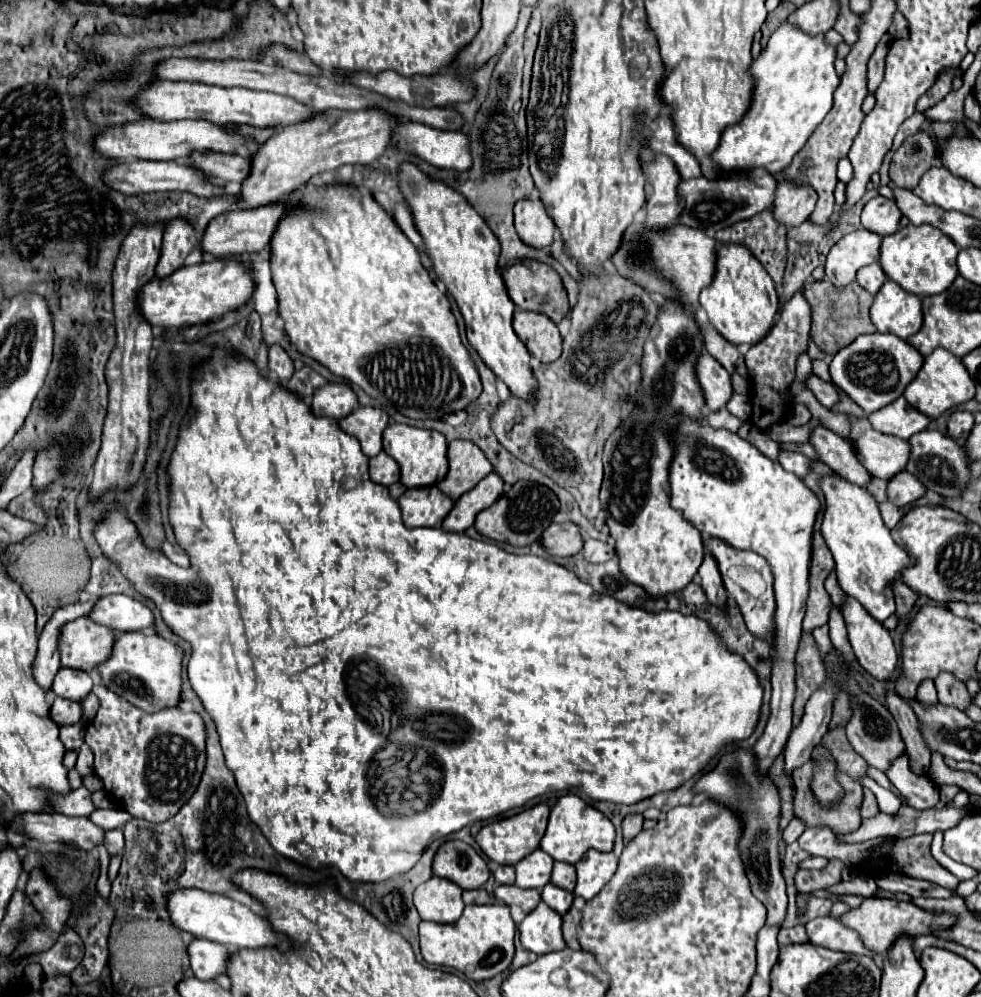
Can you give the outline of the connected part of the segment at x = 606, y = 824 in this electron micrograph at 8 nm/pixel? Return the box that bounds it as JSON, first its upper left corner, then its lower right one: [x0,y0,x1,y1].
[541,793,615,865]

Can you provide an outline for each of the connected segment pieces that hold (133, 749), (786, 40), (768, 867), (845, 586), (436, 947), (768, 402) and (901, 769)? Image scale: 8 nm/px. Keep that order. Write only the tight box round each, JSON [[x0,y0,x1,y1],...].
[[85,685,205,823],[711,21,839,175],[699,749,787,925],[819,473,913,621],[421,903,515,981],[745,293,811,431],[885,753,939,809]]

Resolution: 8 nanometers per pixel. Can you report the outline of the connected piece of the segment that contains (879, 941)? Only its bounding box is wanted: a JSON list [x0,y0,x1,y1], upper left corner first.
[839,897,955,969]

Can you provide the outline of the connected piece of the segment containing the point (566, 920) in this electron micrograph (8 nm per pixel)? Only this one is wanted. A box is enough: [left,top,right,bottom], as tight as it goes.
[562,897,585,951]

